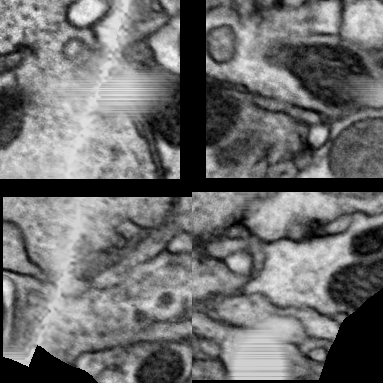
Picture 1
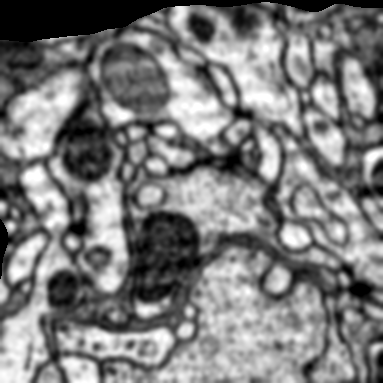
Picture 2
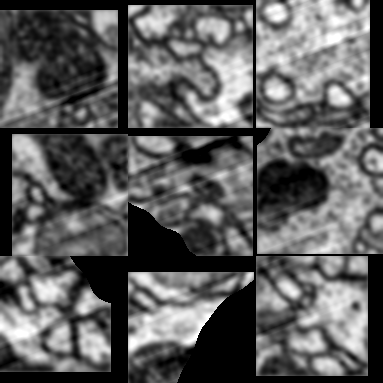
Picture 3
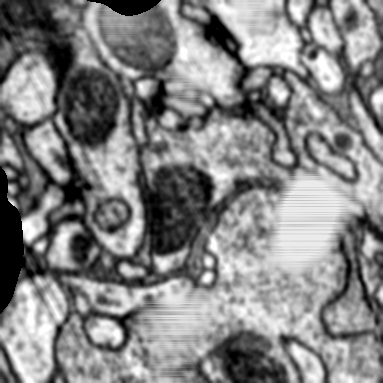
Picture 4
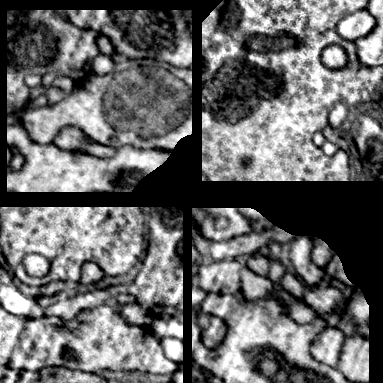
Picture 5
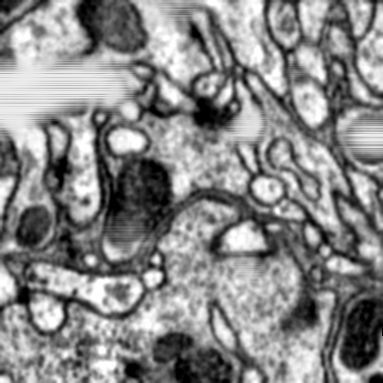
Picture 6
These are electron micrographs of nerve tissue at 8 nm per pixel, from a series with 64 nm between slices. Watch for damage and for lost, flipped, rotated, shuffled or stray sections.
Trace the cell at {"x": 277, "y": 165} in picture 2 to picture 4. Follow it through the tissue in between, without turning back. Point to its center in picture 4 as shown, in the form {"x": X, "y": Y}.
{"x": 279, "y": 90}

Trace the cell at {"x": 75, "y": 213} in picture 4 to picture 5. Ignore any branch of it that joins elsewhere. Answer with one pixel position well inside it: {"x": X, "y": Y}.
{"x": 253, "y": 287}

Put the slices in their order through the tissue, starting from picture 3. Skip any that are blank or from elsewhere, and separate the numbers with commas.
3, 5, 1, 4, 2, 6

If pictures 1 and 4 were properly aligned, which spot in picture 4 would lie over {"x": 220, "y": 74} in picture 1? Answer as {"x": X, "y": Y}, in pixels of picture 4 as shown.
{"x": 140, "y": 201}

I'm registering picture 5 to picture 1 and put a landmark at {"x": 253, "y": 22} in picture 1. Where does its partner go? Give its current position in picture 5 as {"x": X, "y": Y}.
{"x": 253, "y": 323}

